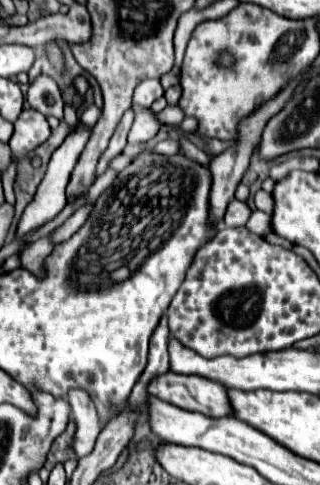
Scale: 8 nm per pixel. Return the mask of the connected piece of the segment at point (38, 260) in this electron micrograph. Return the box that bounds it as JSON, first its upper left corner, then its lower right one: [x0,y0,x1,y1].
[21,236,53,272]

